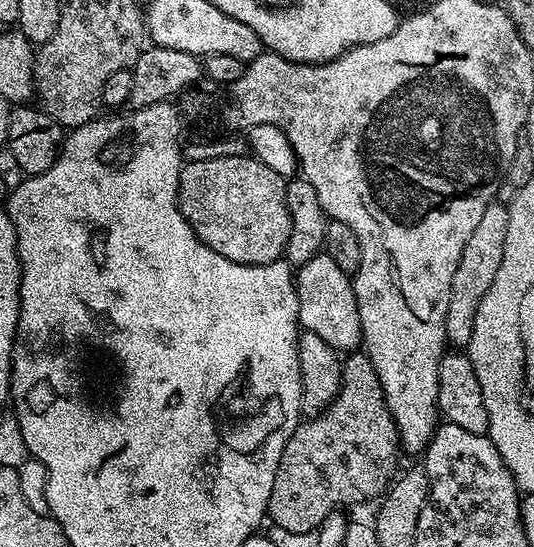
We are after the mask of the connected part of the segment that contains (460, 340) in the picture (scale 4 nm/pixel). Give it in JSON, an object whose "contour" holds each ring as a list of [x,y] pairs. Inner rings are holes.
{"contour":[[[495,201],[487,205],[483,217],[475,224],[463,253],[459,256],[459,265],[455,265],[455,277],[451,277],[451,301],[447,301],[445,318],[445,342],[450,348],[468,348],[471,333],[475,333],[475,313],[479,313],[479,301],[487,297],[499,265],[503,265],[503,245],[507,245],[507,221],[509,208],[504,202]]]}

